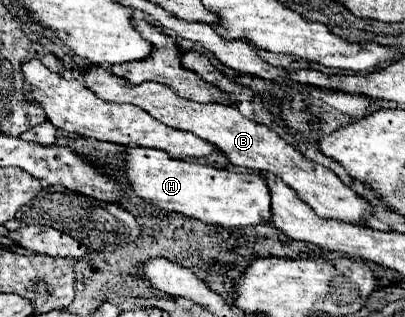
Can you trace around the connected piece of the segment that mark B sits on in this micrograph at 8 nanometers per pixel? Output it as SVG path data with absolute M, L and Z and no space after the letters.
M89 65L83 69L83 85L91 89L97 97L109 103L131 103L153 115L157 121L195 133L203 141L211 143L215 149L219 149L233 165L237 167L247 167L255 171L265 171L277 175L285 185L295 189L301 201L305 201L319 217L331 217L331 219L341 219L341 221L351 221L351 223L361 223L361 215L369 213L371 207L367 201L363 201L359 195L355 195L353 189L341 183L341 179L325 169L323 165L317 165L309 161L307 157L301 157L297 149L289 147L285 139L281 139L277 133L273 133L269 127L259 125L239 113L237 107L233 105L223 105L223 103L193 103L189 99L177 97L167 85L161 83L141 83L141 85L129 85L125 79L109 73L109 69L101 65Z

